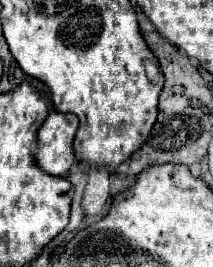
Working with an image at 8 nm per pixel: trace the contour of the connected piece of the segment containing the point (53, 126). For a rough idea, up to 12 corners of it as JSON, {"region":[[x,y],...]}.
{"region":[[52,110],[38,132],[38,166],[64,176],[78,160],[78,118]]}

